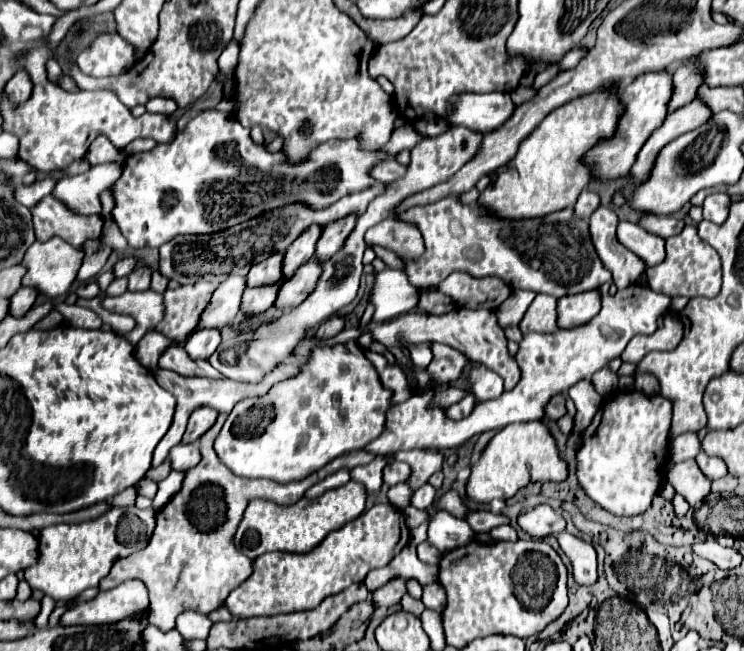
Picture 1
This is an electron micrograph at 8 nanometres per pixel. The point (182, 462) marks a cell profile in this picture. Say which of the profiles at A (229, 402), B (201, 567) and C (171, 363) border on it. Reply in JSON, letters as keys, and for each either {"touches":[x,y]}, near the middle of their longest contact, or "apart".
{"A":{"touches":[171,448]},"B":{"touches":[199,460]},"C":"apart"}

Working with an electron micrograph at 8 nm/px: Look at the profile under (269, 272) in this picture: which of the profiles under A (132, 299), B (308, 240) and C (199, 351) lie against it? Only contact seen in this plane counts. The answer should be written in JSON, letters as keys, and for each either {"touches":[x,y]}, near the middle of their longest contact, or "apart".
{"A":"apart","B":{"touches":[281,266]},"C":"apart"}

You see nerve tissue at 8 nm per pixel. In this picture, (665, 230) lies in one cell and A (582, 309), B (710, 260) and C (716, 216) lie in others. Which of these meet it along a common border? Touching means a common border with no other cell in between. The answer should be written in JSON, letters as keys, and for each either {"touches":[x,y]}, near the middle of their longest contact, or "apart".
{"A":"apart","B":{"touches":[676,233]},"C":"apart"}

